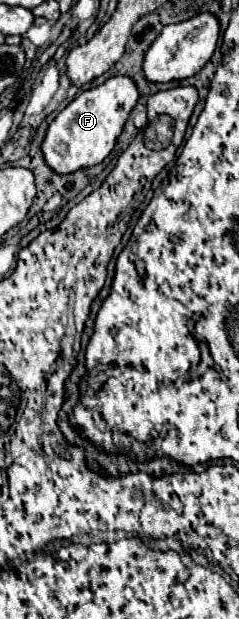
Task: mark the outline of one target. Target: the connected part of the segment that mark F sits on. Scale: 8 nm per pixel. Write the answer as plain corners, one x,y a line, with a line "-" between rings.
112,76
104,84
78,94
48,126
42,142
46,164
56,174
72,174
100,164
114,148
130,110
138,102
136,84
128,76

